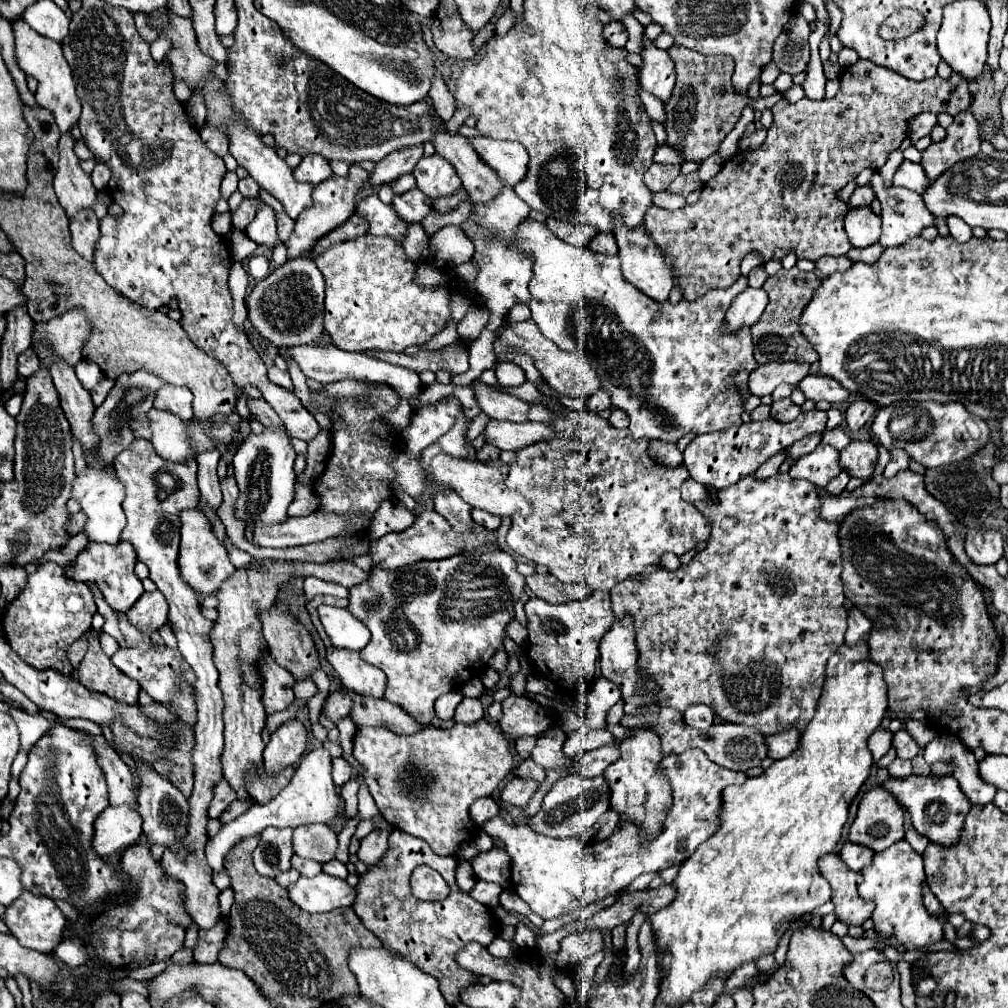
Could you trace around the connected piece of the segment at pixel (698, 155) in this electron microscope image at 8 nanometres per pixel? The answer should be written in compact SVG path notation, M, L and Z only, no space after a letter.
M673 45L669 55L675 63L675 89L673 97L665 105L665 145L673 147L683 155L683 161L701 163L709 155L719 151L721 141L735 127L741 117L741 111L751 105L747 93L739 93L731 85L733 75L733 59L727 55L701 55L697 51L689 51L685 47Z

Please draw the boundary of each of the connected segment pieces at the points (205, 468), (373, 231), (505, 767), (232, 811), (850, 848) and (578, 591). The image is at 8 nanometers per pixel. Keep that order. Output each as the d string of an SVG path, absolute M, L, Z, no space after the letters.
M205 451L203 455L197 455L199 463L199 489L201 489L201 499L199 499L199 511L205 513L205 509L217 511L221 505L221 487L219 487L219 477L217 477L217 461L221 453L219 451Z
M369 195L357 203L359 217L369 223L369 235L387 235L401 243L405 239L409 223L397 215L393 205L385 205L377 195Z
M481 719L479 723L473 723L473 725L455 723L450 729L427 725L427 727L423 727L421 731L417 731L417 733L413 733L413 735L397 735L397 733L385 729L385 727L359 727L359 731L357 731L353 743L355 743L355 747L353 747L353 757L365 767L365 783L367 783L369 793L371 793L371 797L375 799L377 809L381 811L383 819L385 819L387 823L391 823L395 829L405 831L405 833L409 833L409 835L413 835L413 837L423 839L437 855L455 855L457 849L459 849L465 841L471 841L471 839L475 837L475 833L479 831L479 827L477 827L475 823L471 823L471 819L469 819L469 807L471 807L471 803L473 803L475 799L479 799L479 797L489 797L489 795L495 791L499 783L507 777L509 771L511 771L511 767L513 767L513 757L511 757L511 753L509 753L509 741L503 737L501 731L497 731L495 727L491 727L485 719Z
M235 799L235 801L233 801L229 807L227 807L227 811L225 811L225 813L219 817L219 821L221 821L221 823L229 823L231 819L237 819L237 817L239 817L239 815L243 815L243 813L245 813L245 811L247 811L247 809L253 805L253 803L255 803L253 799L251 799L251 801Z
M845 843L839 857L853 869L853 871L861 871L867 863L871 863L873 859L873 851L869 847L861 847L855 843Z
M533 573L529 577L525 577L525 583L529 587L529 591L539 597L539 599L545 599L549 603L567 603L567 601L575 601L575 599L585 599L587 593L587 587L583 585L565 585L561 581L557 581L551 573Z

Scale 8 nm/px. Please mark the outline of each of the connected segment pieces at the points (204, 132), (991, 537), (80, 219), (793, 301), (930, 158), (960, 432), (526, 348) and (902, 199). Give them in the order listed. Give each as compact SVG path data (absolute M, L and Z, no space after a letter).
M205 125L199 133L201 133L201 139L203 139L203 143L205 143L205 147L209 151L213 151L217 157L225 157L227 155L229 143L227 143L227 137L219 129L213 129L211 125Z
M969 531L965 551L977 565L995 565L1003 557L1003 537L997 531Z
M81 211L73 221L71 221L71 245L73 249L85 259L93 261L93 249L99 239L99 221L93 211Z
M797 267L785 271L779 269L779 273L771 275L763 289L769 295L769 303L759 319L751 327L753 335L753 347L755 347L755 361L757 363L771 363L771 361L799 361L799 363L815 363L817 361L817 351L813 345L807 341L807 337L801 331L799 317L807 303L813 299L815 289L821 285L821 279L815 273L805 273L799 271Z
M959 113L947 129L947 139L943 143L931 143L927 151L923 151L921 167L931 181L935 181L943 169L969 159L981 151L979 139L979 123L971 113Z
M925 401L925 403L917 403L921 409L927 411L929 415L929 423L931 423L931 429L921 435L919 439L917 437L911 437L911 439L901 439L901 437L895 437L889 429L889 421L895 417L895 413L891 413L893 405L891 407L883 407L877 411L875 415L875 421L871 425L871 431L873 435L877 437L877 441L891 449L891 447L901 447L905 449L915 461L919 461L921 465L925 467L939 467L939 465L949 465L949 463L959 463L967 457L973 457L975 451L979 451L987 441L989 441L989 425L971 415L961 403L933 403L933 401Z
M505 319L503 327L499 329L495 343L493 343L495 351L513 347L517 351L529 353L535 361L535 367L539 369L539 373L543 375L543 379L561 395L571 395L571 397L591 397L595 391L599 391L599 379L595 375L595 371L591 371L591 367L587 367L587 363L583 363L583 359L579 359L579 355L575 353L567 353L561 351L553 341L549 341L547 337L543 337L543 333L539 331L539 327L535 327L535 323L529 319L525 323L511 323L509 319Z
M879 171L873 173L869 185L875 197L881 201L883 233L879 243L883 247L903 245L905 241L917 237L925 227L935 223L927 207L923 207L919 193L905 187L885 187Z

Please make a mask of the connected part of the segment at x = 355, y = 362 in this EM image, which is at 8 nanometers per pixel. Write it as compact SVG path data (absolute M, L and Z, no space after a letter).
M321 345L289 347L287 353L299 365L299 369L303 371L303 375L307 379L313 379L313 381L317 381L321 385L343 381L343 379L355 379L355 381L371 381L371 383L387 383L387 385L391 385L399 393L401 402L395 410L388 413L386 420L398 431L402 431L409 425L412 409L408 399L409 397L413 397L413 395L419 395L423 391L423 383L419 381L419 375L415 371L407 371L405 367L395 367L395 365L391 365L387 361L381 361L381 359L371 359L365 353L349 353L349 351L343 351L343 349L335 347L335 345L329 345L329 347L321 347Z

